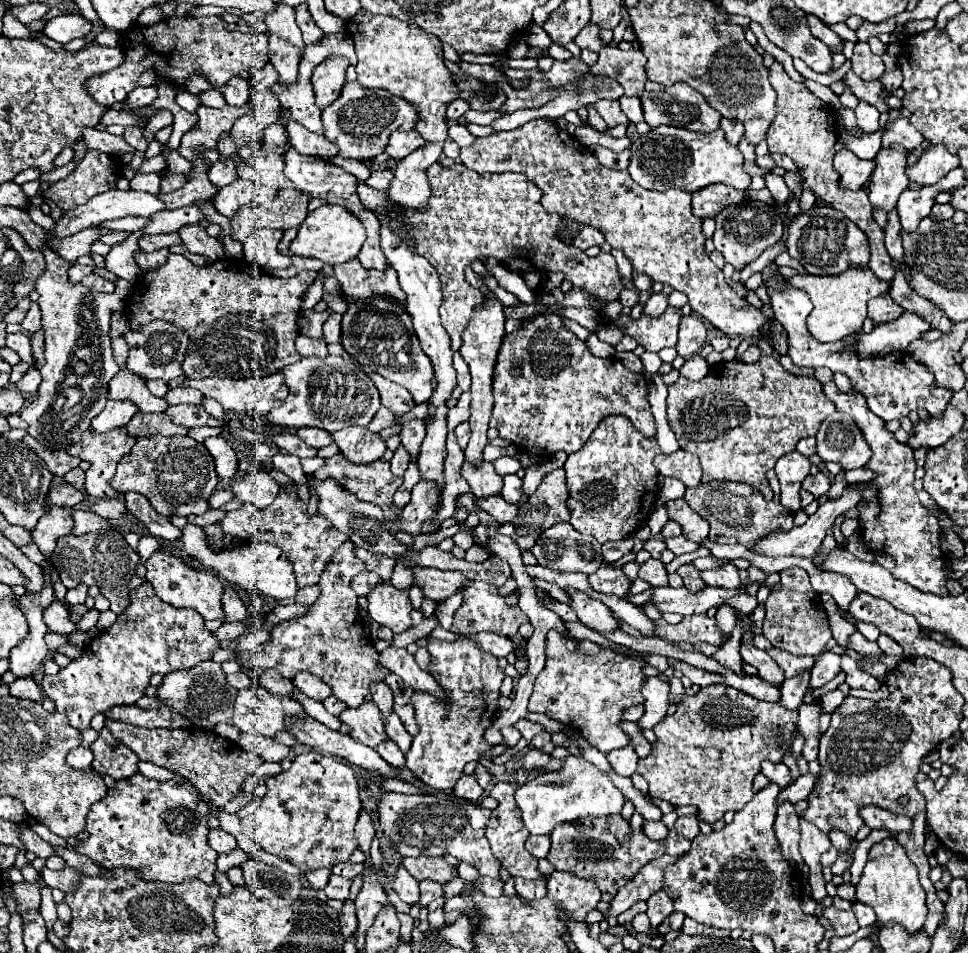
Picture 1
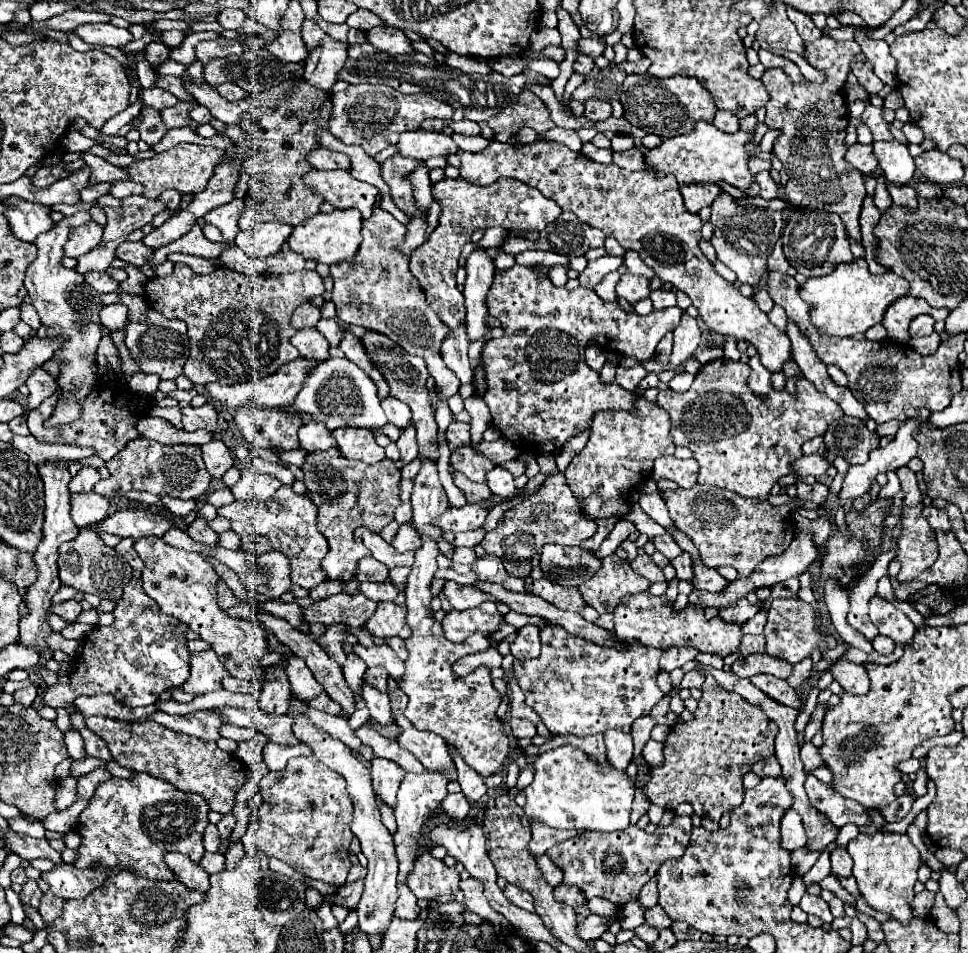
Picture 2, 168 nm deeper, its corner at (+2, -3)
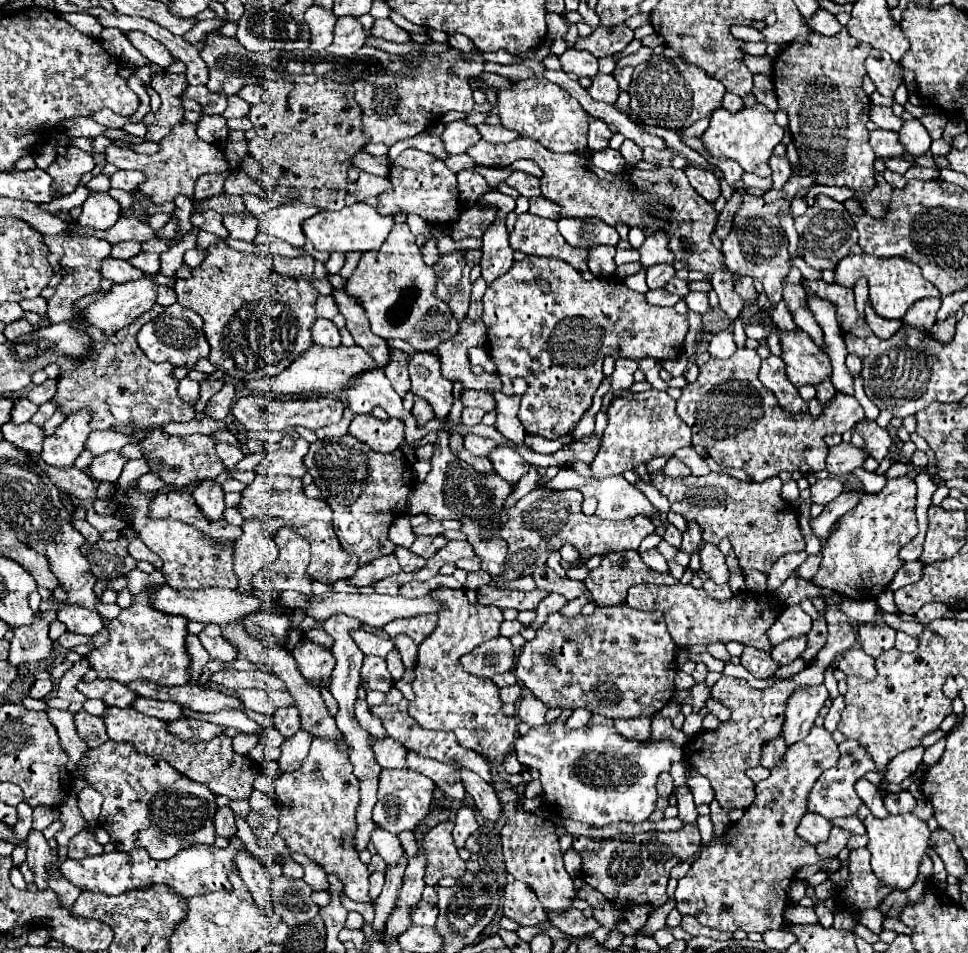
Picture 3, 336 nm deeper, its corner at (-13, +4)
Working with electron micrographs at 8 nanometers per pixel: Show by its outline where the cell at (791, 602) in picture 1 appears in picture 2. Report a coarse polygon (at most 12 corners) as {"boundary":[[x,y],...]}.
{"boundary":[[775,599],[765,625],[767,655],[791,665],[823,645],[813,609]]}

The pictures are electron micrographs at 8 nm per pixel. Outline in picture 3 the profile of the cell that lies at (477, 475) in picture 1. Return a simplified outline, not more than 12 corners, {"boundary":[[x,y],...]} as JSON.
{"boundary":[[464,436],[464,446],[476,456],[488,456],[496,448],[490,438]]}

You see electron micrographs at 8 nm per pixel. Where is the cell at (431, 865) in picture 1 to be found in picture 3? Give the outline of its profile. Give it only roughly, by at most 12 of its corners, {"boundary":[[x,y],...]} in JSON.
{"boundary":[[452,820],[428,832],[428,886],[444,876],[460,878],[466,862],[458,856]]}

